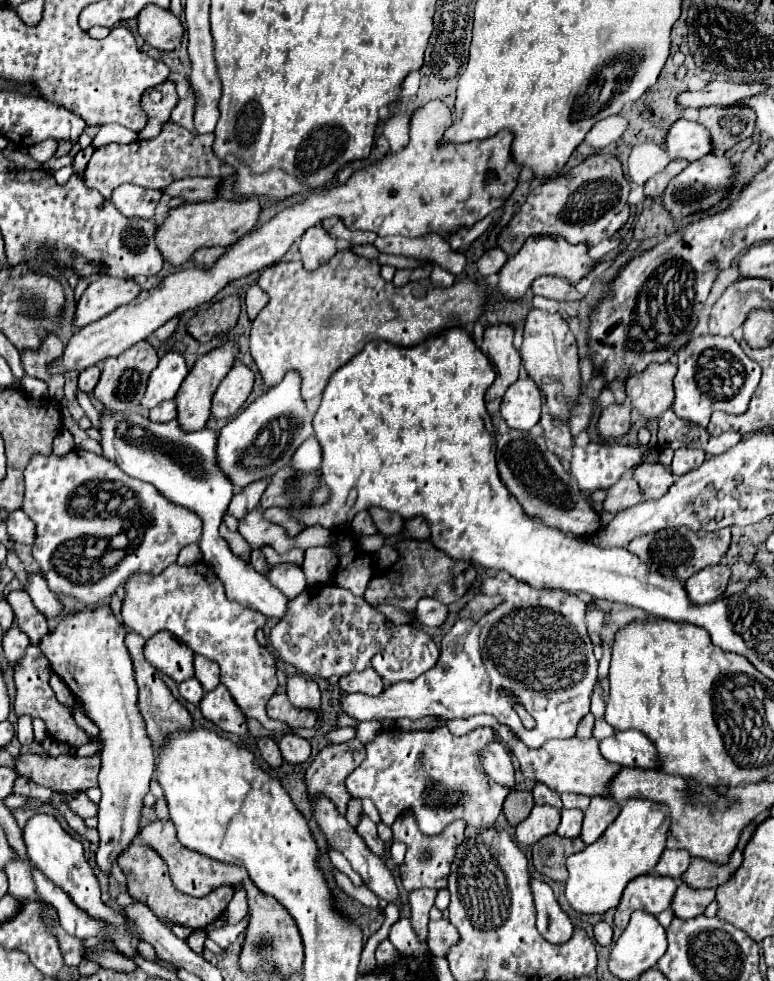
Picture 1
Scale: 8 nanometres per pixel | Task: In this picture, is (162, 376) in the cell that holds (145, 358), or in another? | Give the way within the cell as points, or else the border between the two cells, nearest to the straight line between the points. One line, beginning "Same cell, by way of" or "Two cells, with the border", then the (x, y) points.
Two cells, with the border (140, 405), (140, 400), (142, 400), (144, 394), (146, 393), (148, 378), (150, 377), (150, 374), (156, 369), (156, 366), (159, 362), (159, 357)

